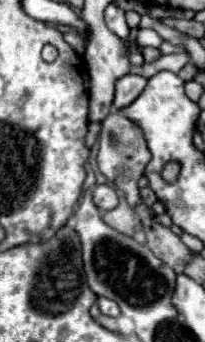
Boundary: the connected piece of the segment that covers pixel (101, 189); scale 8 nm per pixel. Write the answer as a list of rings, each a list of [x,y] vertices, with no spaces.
[[[96,185],[96,187],[94,187],[94,203],[96,203],[98,209],[110,211],[110,209],[116,207],[116,203],[118,203],[116,189],[110,187],[110,185]]]

